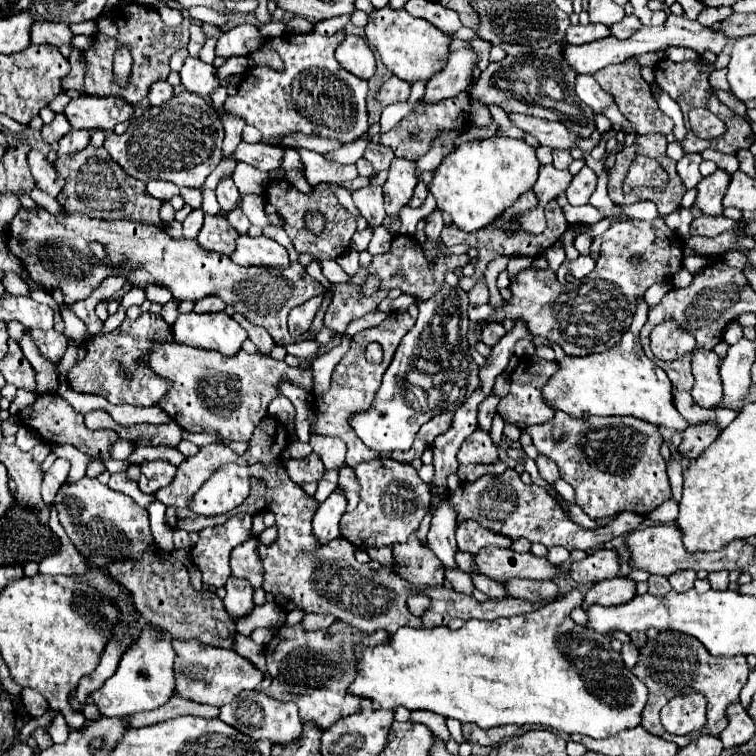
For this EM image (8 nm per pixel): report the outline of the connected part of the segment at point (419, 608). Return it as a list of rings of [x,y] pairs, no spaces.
[[[415,534],[407,544],[393,544],[393,558],[397,564],[397,574],[411,586],[411,596],[407,602],[409,612],[423,616],[431,606],[425,588],[443,586],[441,560],[431,552],[429,546],[421,546]]]

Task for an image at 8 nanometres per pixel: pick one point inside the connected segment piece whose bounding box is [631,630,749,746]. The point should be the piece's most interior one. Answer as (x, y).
(673, 661)

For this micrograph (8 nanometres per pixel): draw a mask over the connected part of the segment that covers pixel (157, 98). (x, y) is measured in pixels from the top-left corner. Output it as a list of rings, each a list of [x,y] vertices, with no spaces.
[[[153,82],[149,88],[149,102],[153,106],[161,106],[171,96],[173,96],[173,88],[169,82]]]

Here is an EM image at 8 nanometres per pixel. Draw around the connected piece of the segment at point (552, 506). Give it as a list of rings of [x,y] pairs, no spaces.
[[[507,468],[501,476],[487,474],[471,484],[467,484],[467,482],[461,484],[455,492],[449,494],[449,500],[453,502],[459,518],[473,518],[481,526],[485,526],[493,532],[505,534],[511,540],[527,538],[529,542],[539,542],[539,544],[545,544],[547,548],[563,546],[567,550],[573,550],[573,548],[589,550],[589,548],[595,548],[595,546],[615,538],[615,536],[635,530],[645,520],[639,514],[625,512],[625,514],[619,514],[617,518],[613,518],[613,522],[601,524],[595,530],[585,530],[581,526],[577,526],[575,522],[571,522],[569,516],[563,512],[563,508],[543,488],[539,488],[535,484],[531,484],[531,486],[523,484],[519,474],[511,468]]]

